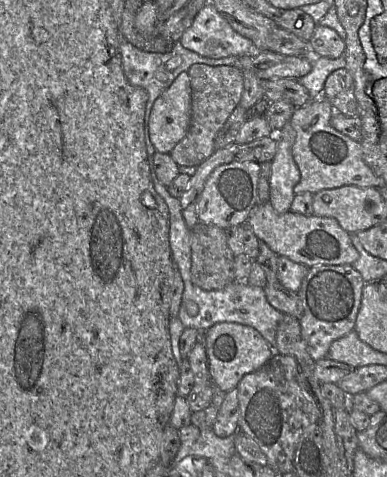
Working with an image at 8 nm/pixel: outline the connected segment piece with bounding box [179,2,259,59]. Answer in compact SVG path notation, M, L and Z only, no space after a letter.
M210 2L195 15L179 42L185 49L210 59L241 57L259 51L251 40L238 34Z

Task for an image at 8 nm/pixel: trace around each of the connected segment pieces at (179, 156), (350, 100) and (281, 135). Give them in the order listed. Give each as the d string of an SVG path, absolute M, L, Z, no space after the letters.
M194 64L188 70L191 85L191 116L188 132L173 148L170 156L178 166L198 167L214 150L217 134L239 105L244 89L243 75L234 66Z
M347 69L333 71L326 79L323 97L339 112L348 117L359 116L359 107L355 97L355 85Z
M287 123L281 131L272 131L270 138L278 141L275 157L271 161L269 203L277 213L291 211L295 197L294 187L300 180L300 171L291 154L295 131Z

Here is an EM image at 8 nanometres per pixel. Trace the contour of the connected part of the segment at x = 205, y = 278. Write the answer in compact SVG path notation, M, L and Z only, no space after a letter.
M197 223L191 229L191 282L205 291L221 290L236 280L235 256L230 250L224 229Z

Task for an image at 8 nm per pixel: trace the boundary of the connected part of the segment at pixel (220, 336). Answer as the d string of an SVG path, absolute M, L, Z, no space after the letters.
M217 323L201 333L200 340L207 353L210 379L224 392L237 389L246 374L261 369L275 354L274 347L256 329L237 323Z

